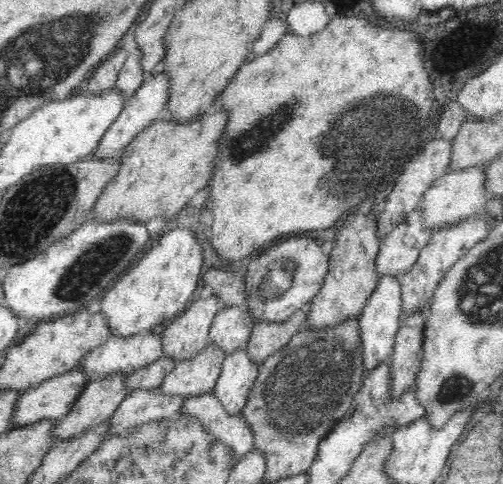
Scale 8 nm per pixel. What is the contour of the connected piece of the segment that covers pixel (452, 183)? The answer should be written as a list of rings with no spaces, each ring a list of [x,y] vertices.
[[[469,167],[441,175],[433,186],[422,194],[415,209],[420,210],[422,228],[436,233],[443,228],[451,228],[455,224],[460,224],[474,215],[482,214],[487,200],[483,168]]]

